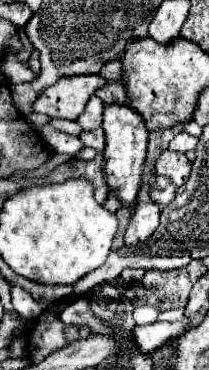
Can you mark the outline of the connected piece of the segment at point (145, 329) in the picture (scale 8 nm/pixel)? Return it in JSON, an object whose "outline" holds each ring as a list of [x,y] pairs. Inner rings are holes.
{"outline":[[[184,318],[178,322],[154,322],[148,326],[136,326],[134,342],[136,342],[136,346],[142,346],[142,350],[152,352],[152,350],[158,350],[166,340],[170,340],[172,336],[176,336],[184,330],[186,330]]]}

